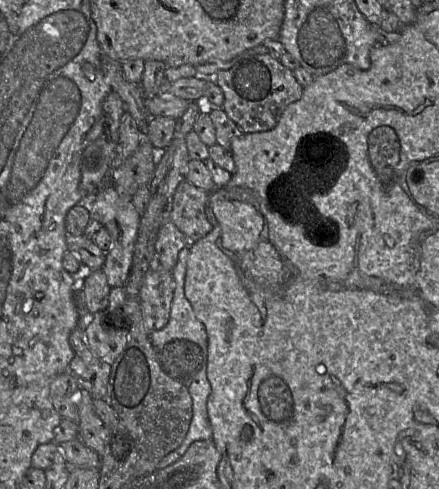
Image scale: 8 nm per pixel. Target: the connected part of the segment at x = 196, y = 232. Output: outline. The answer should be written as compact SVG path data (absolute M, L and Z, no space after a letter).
M183 181L173 195L170 220L191 243L205 237L213 229L207 218L210 193Z

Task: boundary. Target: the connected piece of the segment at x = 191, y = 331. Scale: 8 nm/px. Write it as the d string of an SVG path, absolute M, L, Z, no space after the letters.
M184 285L174 288L168 323L162 329L150 333L149 339L157 350L163 370L188 387L202 361L208 357L208 338L204 324L196 317L191 303L185 296Z

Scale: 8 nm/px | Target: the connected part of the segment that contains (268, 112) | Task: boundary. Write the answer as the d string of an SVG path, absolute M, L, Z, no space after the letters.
M270 43L237 56L230 68L215 74L214 82L224 94L222 109L243 133L273 129L286 107L298 101L304 91L304 87L296 80L293 72L273 53Z

